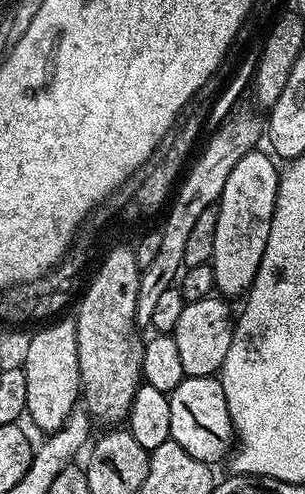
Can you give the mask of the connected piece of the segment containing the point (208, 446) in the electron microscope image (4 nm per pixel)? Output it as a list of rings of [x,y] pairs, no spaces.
[[[217,375],[213,376],[187,376],[176,386],[176,390],[169,392],[170,409],[172,410],[172,426],[170,427],[170,439],[175,440],[192,458],[200,458],[200,462],[211,466],[217,465],[217,460],[222,460],[231,455],[236,444],[234,423],[228,414],[228,406],[224,398],[224,386]]]

